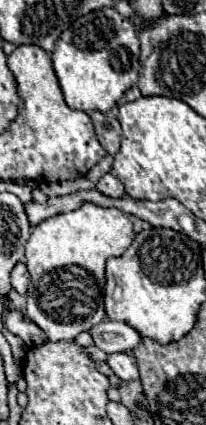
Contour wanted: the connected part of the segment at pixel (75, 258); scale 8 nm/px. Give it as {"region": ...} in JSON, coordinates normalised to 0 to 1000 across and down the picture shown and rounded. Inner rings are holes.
{"region":[[[398,478],[379,492],[243,511],[233,520],[204,520],[184,534],[165,534],[136,572],[126,572],[126,624],[155,647],[155,666],[136,680],[136,746],[233,788],[243,802],[301,802],[301,798],[359,798],[379,784],[447,774],[476,765],[505,746],[505,624],[524,605],[592,600],[621,576],[650,567],[650,544],[631,515],[553,487],[485,487],[456,478]],[[340,624],[408,628],[417,638],[311,638]]]}

